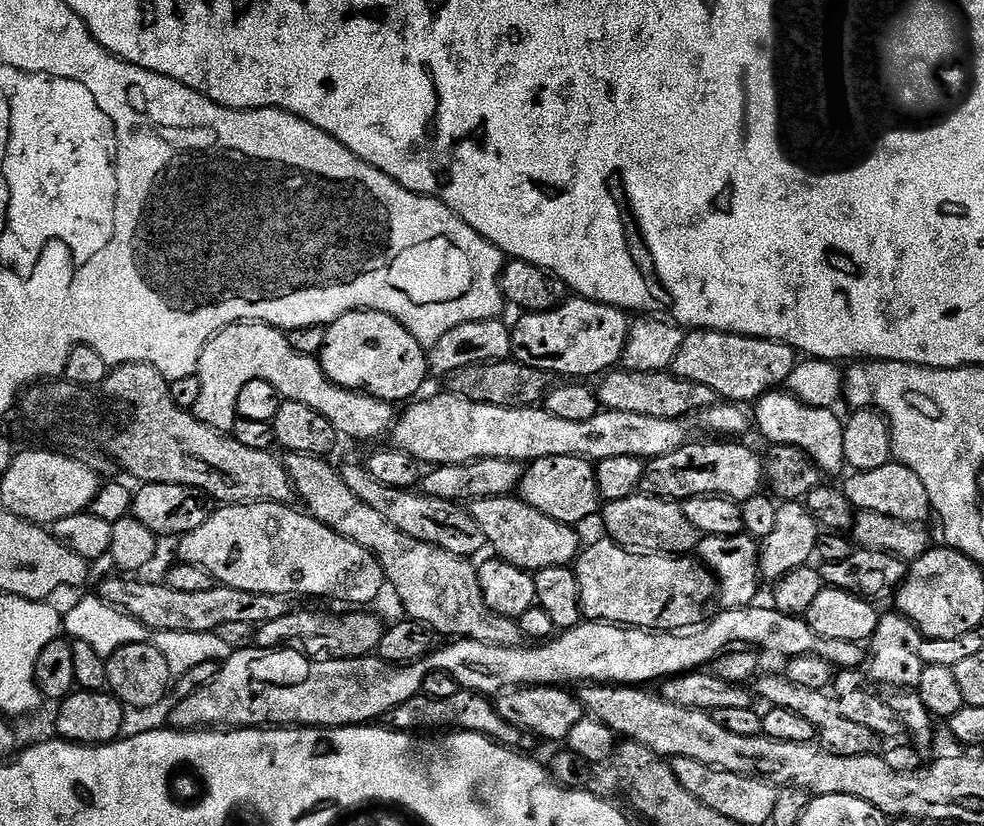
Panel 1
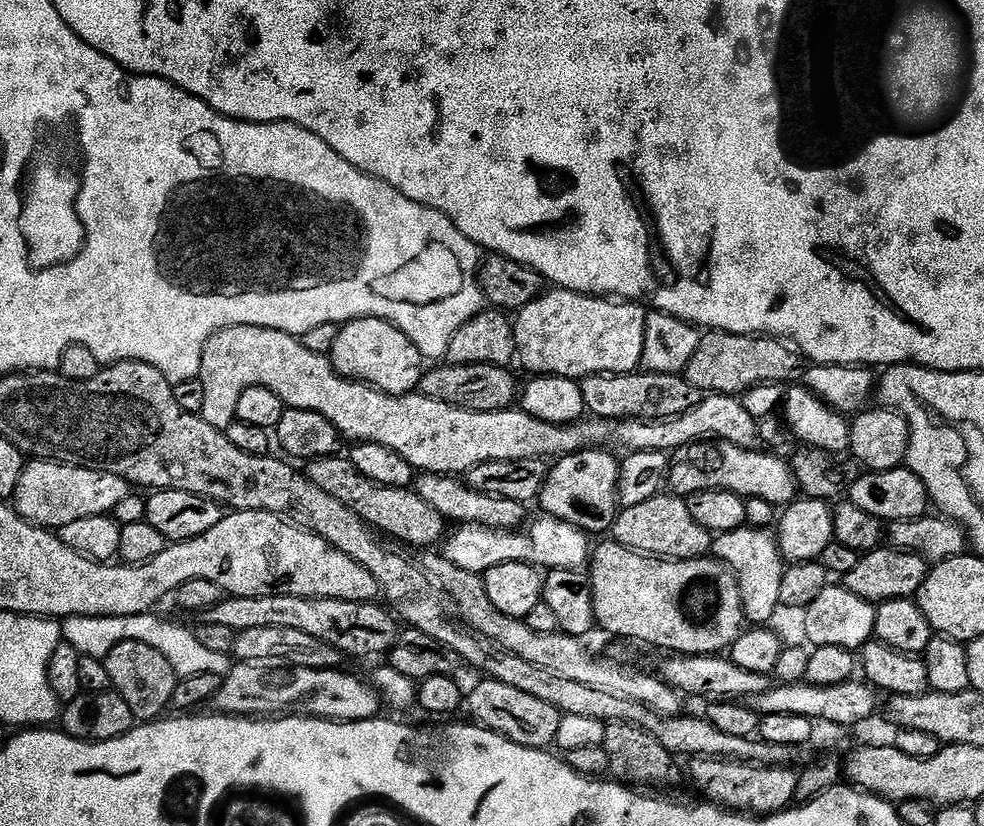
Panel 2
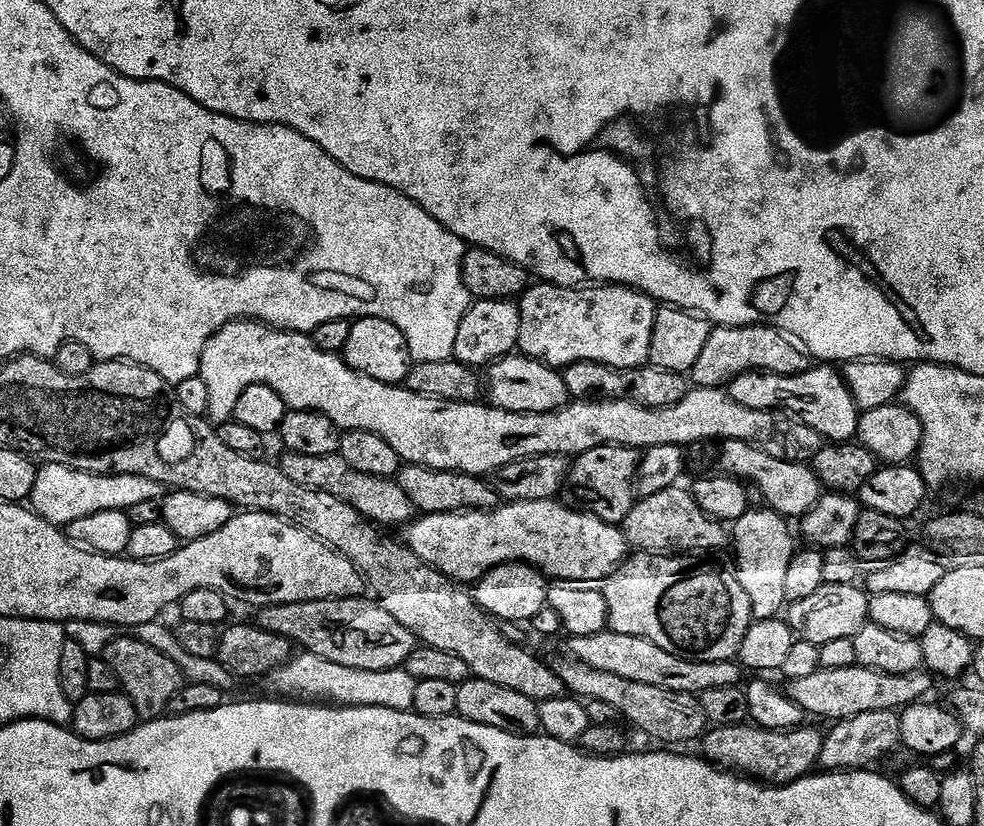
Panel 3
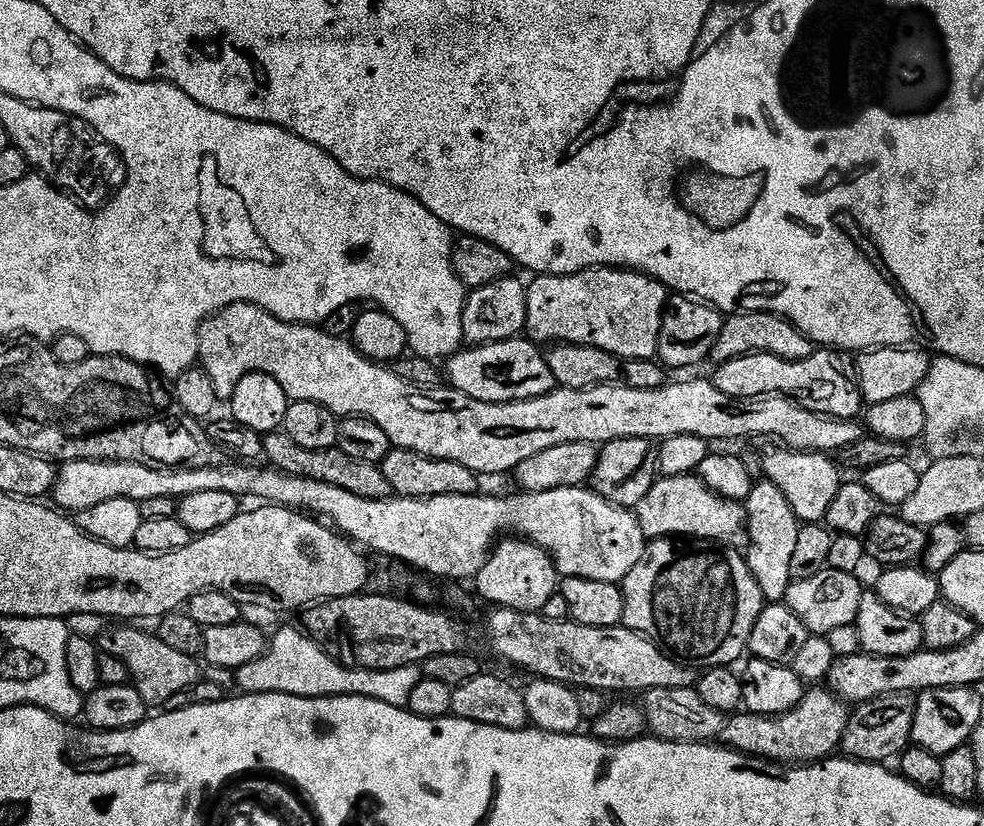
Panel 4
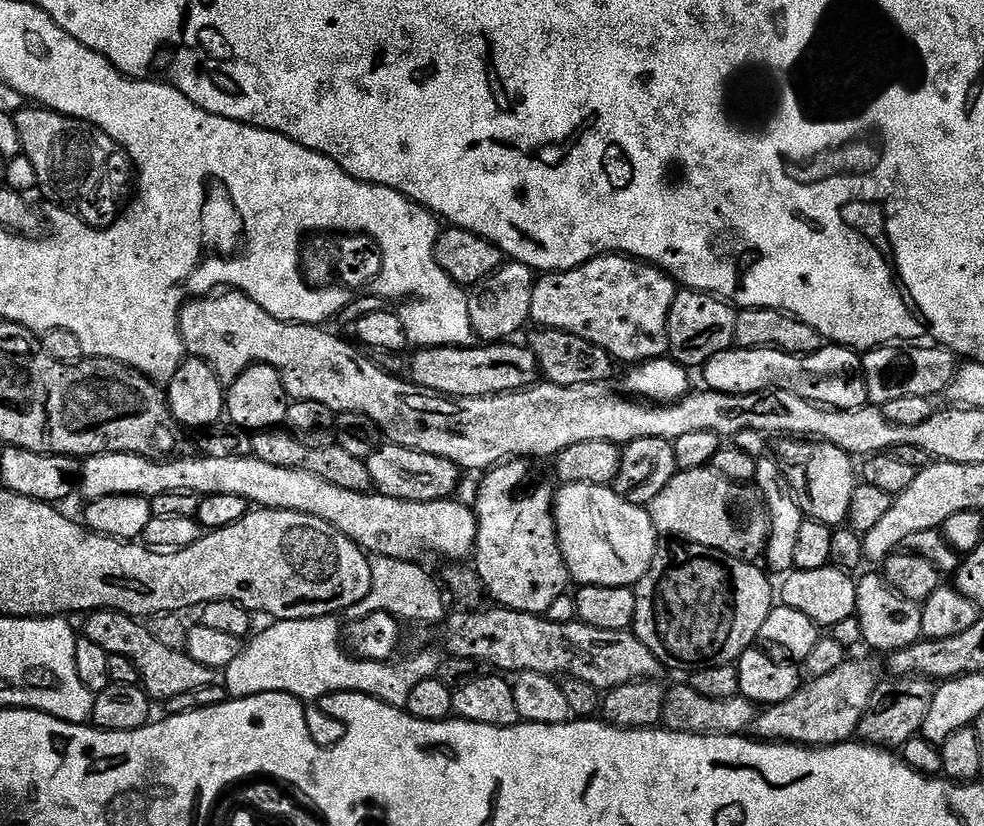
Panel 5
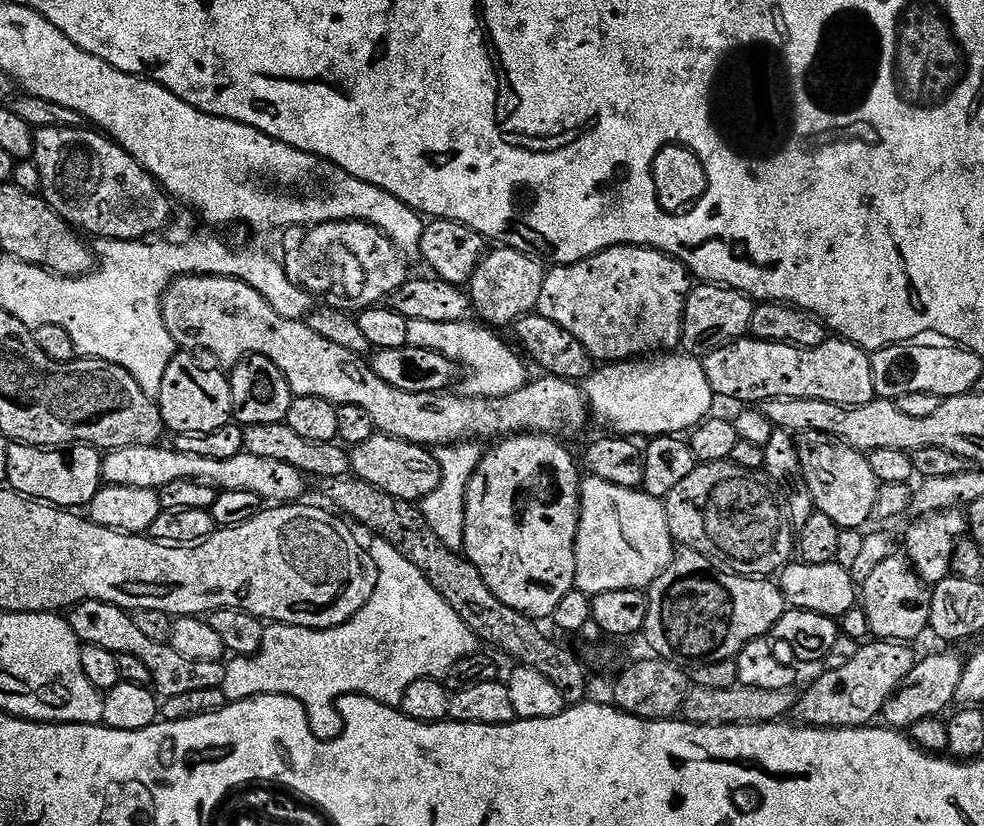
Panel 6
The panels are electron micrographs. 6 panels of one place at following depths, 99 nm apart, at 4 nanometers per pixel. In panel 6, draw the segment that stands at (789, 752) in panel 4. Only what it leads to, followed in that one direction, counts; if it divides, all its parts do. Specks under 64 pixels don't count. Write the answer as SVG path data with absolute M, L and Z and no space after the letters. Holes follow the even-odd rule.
M873 639L871 642L861 643L858 655L848 665L841 666L839 670L821 671L821 676L805 692L799 693L794 709L794 716L797 716L795 719L810 728L862 728L871 725L875 721L872 719L875 716L877 719L883 713L886 702L916 665L917 653L912 653L908 648L911 647L907 643L891 640Z

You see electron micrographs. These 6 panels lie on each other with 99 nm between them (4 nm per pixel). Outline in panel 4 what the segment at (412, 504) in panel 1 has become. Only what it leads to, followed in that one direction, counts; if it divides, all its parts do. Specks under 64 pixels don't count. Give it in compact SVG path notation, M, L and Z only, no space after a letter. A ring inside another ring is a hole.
M283 430L269 432L264 436L263 459L277 472L285 472L298 478L310 478L314 482L326 482L330 486L338 486L338 490L346 490L350 494L358 494L358 498L371 500L387 500L390 489L382 474L379 464L358 462L358 458L350 458L350 454L342 454L340 448L330 450L302 450L294 438L290 438Z

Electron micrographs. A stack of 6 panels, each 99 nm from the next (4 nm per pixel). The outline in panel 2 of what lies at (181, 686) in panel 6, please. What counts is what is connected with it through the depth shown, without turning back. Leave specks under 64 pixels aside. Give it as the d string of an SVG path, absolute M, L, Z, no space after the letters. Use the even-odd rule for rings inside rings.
M137 640L118 642L103 661L110 674L112 688L126 702L126 706L130 706L137 721L158 720L169 711L178 677L174 666L170 666L168 659L158 654L154 646L146 646L146 642Z

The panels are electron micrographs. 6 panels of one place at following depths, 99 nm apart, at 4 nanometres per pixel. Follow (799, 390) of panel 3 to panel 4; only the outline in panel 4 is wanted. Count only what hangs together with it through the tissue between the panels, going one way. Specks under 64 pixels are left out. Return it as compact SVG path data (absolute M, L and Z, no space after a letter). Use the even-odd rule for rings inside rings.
M766 350L725 361L714 375L714 383L718 390L722 390L722 394L730 394L730 398L735 400L743 396L787 396L800 407L817 412L819 416L851 421L857 419L859 412L861 415L866 404L864 395L860 393L860 382L853 361L839 350L816 350L810 358L798 362L772 356Z

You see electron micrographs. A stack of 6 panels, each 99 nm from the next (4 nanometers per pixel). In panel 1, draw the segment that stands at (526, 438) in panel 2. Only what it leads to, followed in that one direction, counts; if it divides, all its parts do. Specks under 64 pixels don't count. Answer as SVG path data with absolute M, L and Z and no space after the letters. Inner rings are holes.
M245 322L222 329L202 350L198 375L202 382L202 394L198 394L194 415L200 423L217 432L231 433L238 419L238 393L242 386L246 386L246 382L255 380L275 384L280 389L281 397L302 402L302 406L310 406L310 410L318 410L318 414L322 414L336 427L341 437L376 440L394 424L391 403L332 384L326 378L317 357L296 355L287 335L270 324Z

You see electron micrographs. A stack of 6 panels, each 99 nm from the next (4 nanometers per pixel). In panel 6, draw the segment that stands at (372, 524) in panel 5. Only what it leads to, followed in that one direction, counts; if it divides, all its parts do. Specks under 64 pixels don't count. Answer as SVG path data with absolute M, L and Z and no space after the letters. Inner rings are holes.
M131 444L125 448L105 451L100 479L104 484L114 486L138 486L157 490L162 486L170 486L170 482L199 480L225 492L250 490L250 494L258 494L261 502L272 506L303 501L306 483L303 472L294 466L286 466L286 462L277 462L275 458L258 458L258 454L246 451L234 454L234 458L201 458L198 454L182 454L171 446L155 444Z

